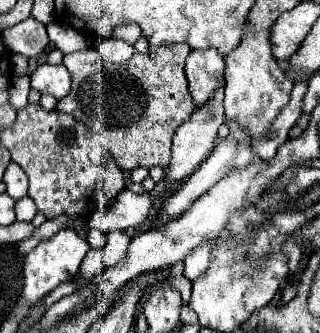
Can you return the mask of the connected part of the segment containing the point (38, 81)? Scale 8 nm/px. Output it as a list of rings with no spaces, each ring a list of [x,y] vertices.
[[[44,63],[32,73],[30,83],[40,93],[48,93],[48,95],[54,95],[56,99],[62,99],[70,93],[72,77],[70,77],[70,71],[64,65]]]

